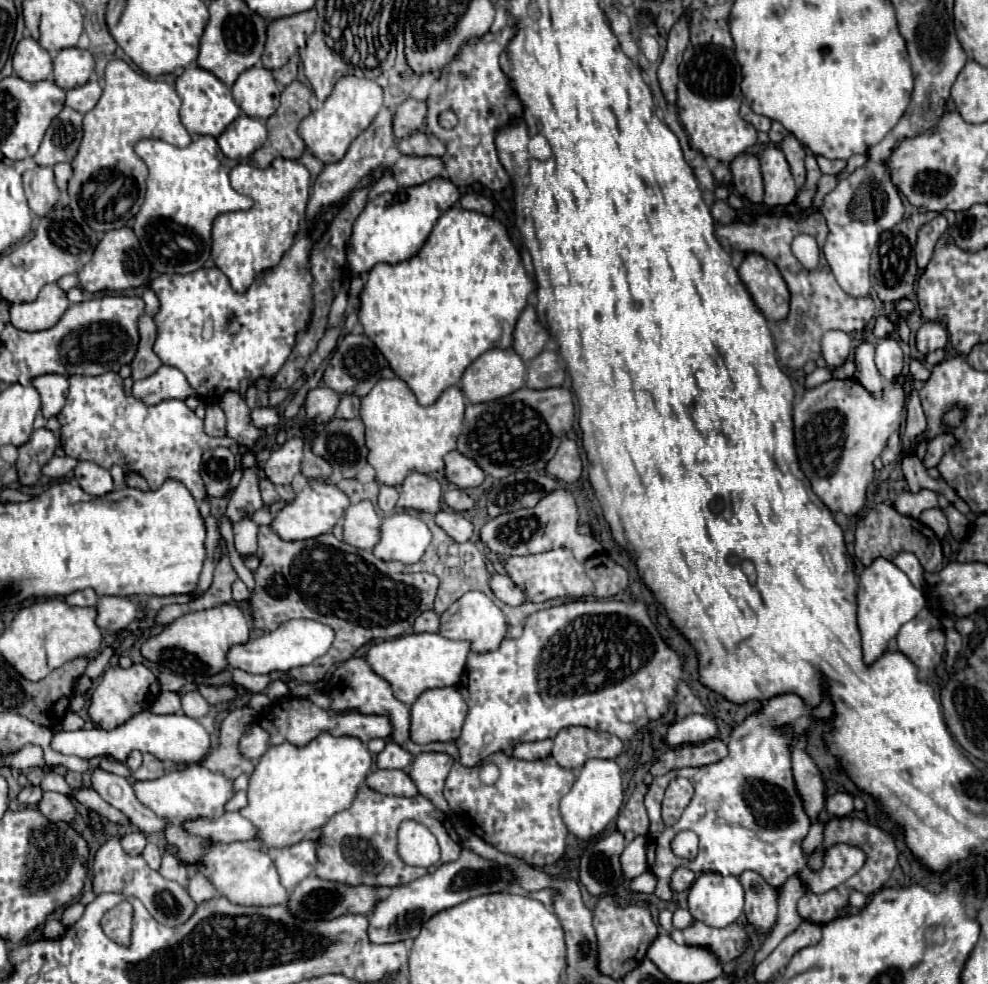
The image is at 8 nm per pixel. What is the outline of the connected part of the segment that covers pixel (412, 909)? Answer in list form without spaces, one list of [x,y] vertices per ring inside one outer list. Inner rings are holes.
[[[463,847],[461,857],[455,863],[441,865],[441,867],[437,867],[437,871],[427,873],[417,881],[393,887],[391,893],[377,903],[373,917],[369,917],[371,919],[371,939],[375,939],[375,943],[395,943],[399,939],[403,939],[403,941],[415,939],[419,935],[421,925],[425,921],[429,921],[433,915],[437,915],[445,909],[451,909],[451,907],[455,907],[471,897],[477,897],[477,895],[507,893],[509,885],[515,881],[517,881],[517,877],[509,867],[499,865],[491,859],[485,859],[477,853],[473,853],[471,849]]]

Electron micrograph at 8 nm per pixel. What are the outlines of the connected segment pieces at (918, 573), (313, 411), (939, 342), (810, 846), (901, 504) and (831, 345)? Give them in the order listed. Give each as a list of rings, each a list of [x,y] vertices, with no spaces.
[[[899,553],[893,563],[911,579],[911,583],[917,587],[917,589],[923,589],[925,581],[923,581],[923,567],[919,563],[919,559],[913,555],[913,553]]]
[[[317,387],[309,391],[305,407],[307,407],[307,415],[315,423],[327,423],[329,419],[333,419],[339,407],[339,395],[329,387]]]
[[[935,321],[923,323],[917,331],[917,349],[923,355],[927,355],[929,351],[943,349],[947,345],[947,341],[949,341],[947,329],[941,323],[935,323]]]
[[[817,819],[817,821],[811,825],[809,835],[807,835],[805,841],[803,841],[805,853],[811,853],[811,851],[815,851],[815,849],[819,849],[819,847],[823,845],[823,837],[825,837],[823,831],[825,831],[825,823],[823,823],[821,819]]]
[[[903,491],[897,499],[895,499],[895,509],[902,515],[907,515],[918,519],[920,514],[926,510],[937,507],[937,493],[935,491],[919,491],[919,493],[911,493],[911,491]]]
[[[827,331],[821,339],[821,351],[823,357],[829,365],[829,369],[841,367],[849,355],[849,347],[851,347],[851,335],[843,333],[843,331]]]

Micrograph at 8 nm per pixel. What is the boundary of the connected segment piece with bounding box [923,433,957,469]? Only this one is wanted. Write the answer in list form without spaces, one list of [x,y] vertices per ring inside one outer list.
[[[951,433],[937,435],[935,439],[931,439],[929,449],[927,449],[927,455],[925,455],[925,459],[923,459],[925,469],[937,467],[937,465],[939,465],[939,461],[941,461],[941,457],[943,457],[947,451],[955,449],[955,447],[957,447],[957,439],[955,439]]]

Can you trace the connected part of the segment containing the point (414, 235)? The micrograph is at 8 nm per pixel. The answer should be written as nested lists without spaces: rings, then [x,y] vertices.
[[[435,177],[427,183],[423,183],[421,187],[429,187],[429,189],[399,189],[395,193],[383,193],[379,197],[375,197],[373,201],[369,201],[363,209],[363,213],[359,215],[359,219],[355,221],[353,227],[353,235],[347,243],[347,269],[351,277],[359,277],[367,271],[371,271],[377,263],[389,263],[389,265],[397,265],[401,261],[411,259],[425,243],[425,239],[429,237],[435,221],[447,211],[451,209],[457,201],[459,201],[459,191],[457,187],[443,177]]]

